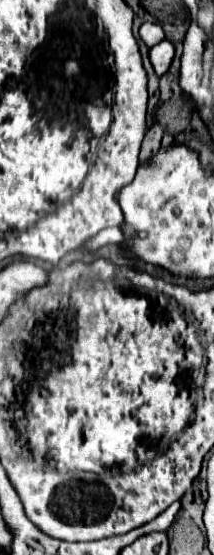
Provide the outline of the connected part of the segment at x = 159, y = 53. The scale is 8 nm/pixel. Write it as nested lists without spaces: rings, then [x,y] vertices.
[[[167,39],[149,49],[149,61],[151,61],[157,77],[161,77],[169,69],[169,65],[173,61],[173,55],[175,55],[175,49]]]

